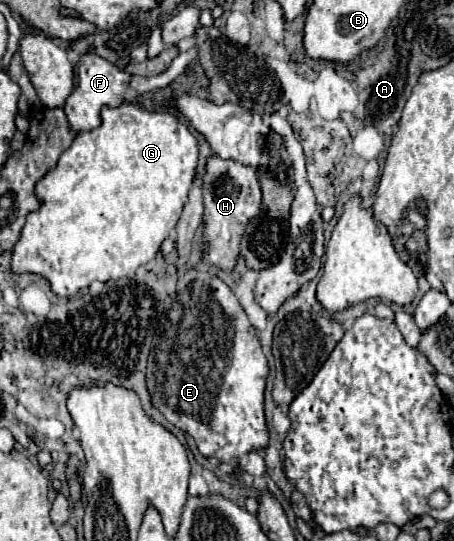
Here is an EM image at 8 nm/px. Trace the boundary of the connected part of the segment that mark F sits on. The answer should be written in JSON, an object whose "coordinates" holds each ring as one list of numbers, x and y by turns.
{"coordinates":[[85,53,79,61,79,85,73,89,73,93,67,97,65,103,65,115,75,135,93,131,101,125,101,107,103,105,119,105,123,101,123,95,127,91,131,75,125,71,119,71,113,63,97,57,95,53]]}

